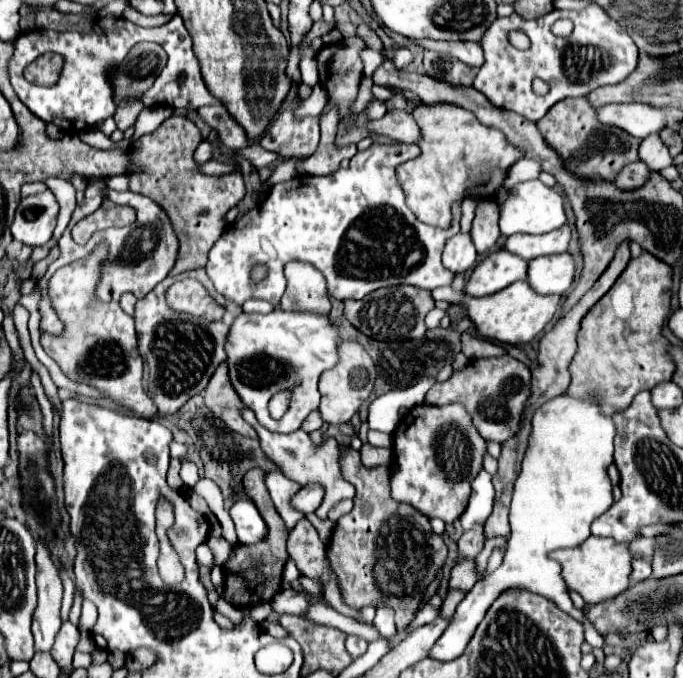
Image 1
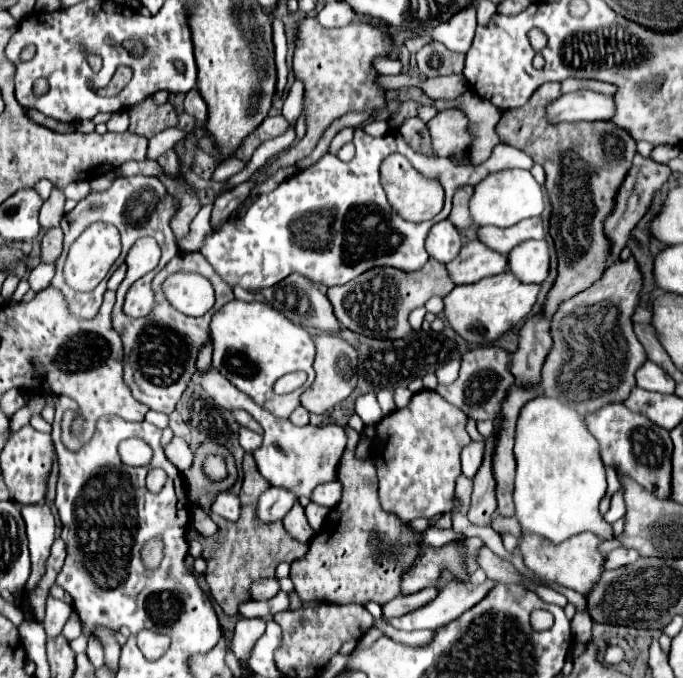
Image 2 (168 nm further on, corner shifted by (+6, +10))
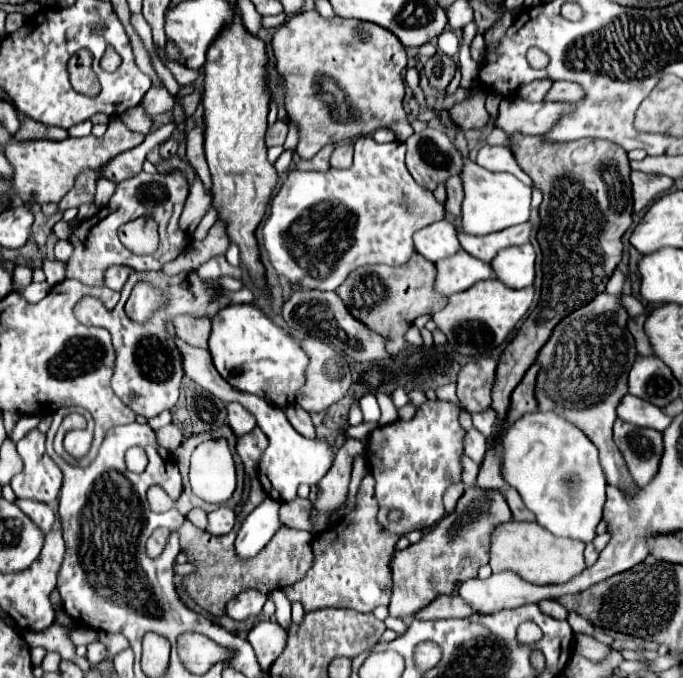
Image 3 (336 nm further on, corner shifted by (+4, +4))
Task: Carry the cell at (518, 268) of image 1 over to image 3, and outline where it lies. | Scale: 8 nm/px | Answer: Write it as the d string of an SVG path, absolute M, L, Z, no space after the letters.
M458 250L452 258L444 258L434 266L436 266L434 290L442 296L468 290L472 284L494 276L490 264L480 262L478 258L472 258L464 250Z

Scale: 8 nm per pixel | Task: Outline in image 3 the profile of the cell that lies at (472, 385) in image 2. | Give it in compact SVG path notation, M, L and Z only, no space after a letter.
M482 358L468 362L458 374L458 398L468 412L490 408L490 392L496 374L496 360Z

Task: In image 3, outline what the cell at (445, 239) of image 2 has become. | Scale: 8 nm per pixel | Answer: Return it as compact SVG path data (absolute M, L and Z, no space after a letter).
M440 220L414 234L416 250L430 262L448 258L460 250L456 228L448 220Z

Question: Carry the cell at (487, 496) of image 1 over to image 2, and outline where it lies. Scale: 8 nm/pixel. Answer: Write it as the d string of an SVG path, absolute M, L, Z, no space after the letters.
M470 442L462 450L462 474L472 480L478 474L482 460L484 460L484 444L482 442Z

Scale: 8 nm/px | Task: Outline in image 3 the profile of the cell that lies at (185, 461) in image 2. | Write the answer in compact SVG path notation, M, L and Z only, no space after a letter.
M168 424L160 430L156 430L156 438L158 438L158 444L162 448L166 448L168 452L174 452L182 444L182 432L174 424Z

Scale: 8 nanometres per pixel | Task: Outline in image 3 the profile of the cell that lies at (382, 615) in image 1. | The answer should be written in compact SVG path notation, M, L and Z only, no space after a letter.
M458 594L454 596L440 596L432 604L428 604L424 610L420 610L414 618L416 620L432 620L432 618L470 618L472 614L478 614L478 610L472 610L468 602L464 602Z

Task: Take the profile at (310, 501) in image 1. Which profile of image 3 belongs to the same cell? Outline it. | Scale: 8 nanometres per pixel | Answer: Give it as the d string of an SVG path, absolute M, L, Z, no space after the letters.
M266 498L258 508L254 508L242 522L238 536L234 540L234 550L238 558L252 558L256 556L268 540L274 536L274 532L282 526L278 518L280 504L272 498Z

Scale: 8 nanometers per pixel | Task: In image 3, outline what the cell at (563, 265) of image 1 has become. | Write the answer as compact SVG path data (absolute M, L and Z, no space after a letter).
M532 244L500 250L490 262L496 278L508 288L524 288L534 282L534 248Z

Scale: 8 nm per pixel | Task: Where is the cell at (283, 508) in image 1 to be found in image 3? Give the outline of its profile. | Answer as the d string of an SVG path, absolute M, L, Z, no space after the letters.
M232 402L232 404L228 404L228 424L236 432L236 436L242 436L242 434L254 430L256 418L252 414L248 414L248 410L242 404Z

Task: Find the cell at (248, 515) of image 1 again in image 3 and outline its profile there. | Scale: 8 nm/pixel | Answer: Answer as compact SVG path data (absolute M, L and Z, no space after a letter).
M220 506L218 510L208 514L206 532L214 534L214 536L224 536L224 534L228 534L234 528L234 520L236 520L234 510L230 510L226 506Z

